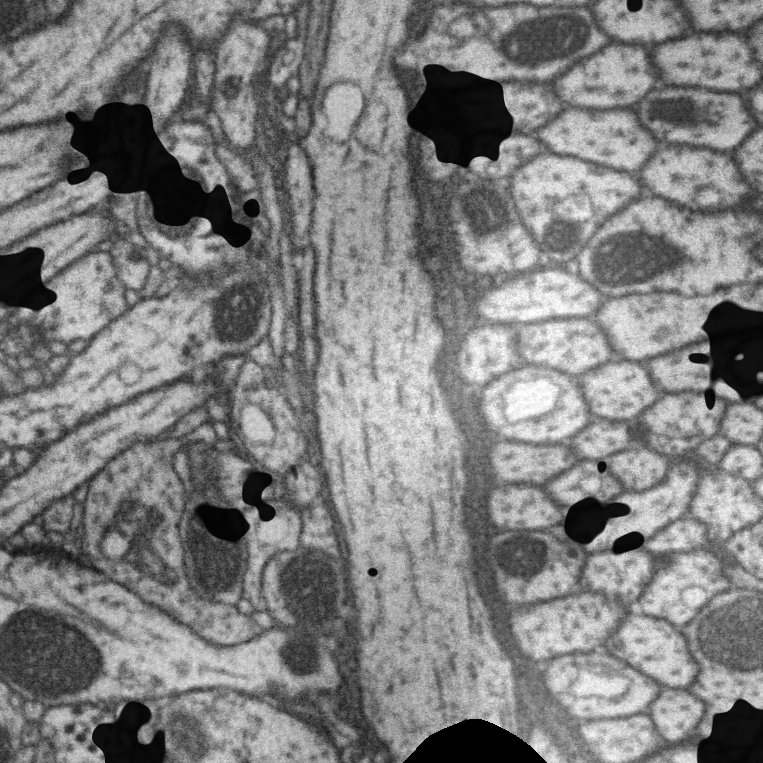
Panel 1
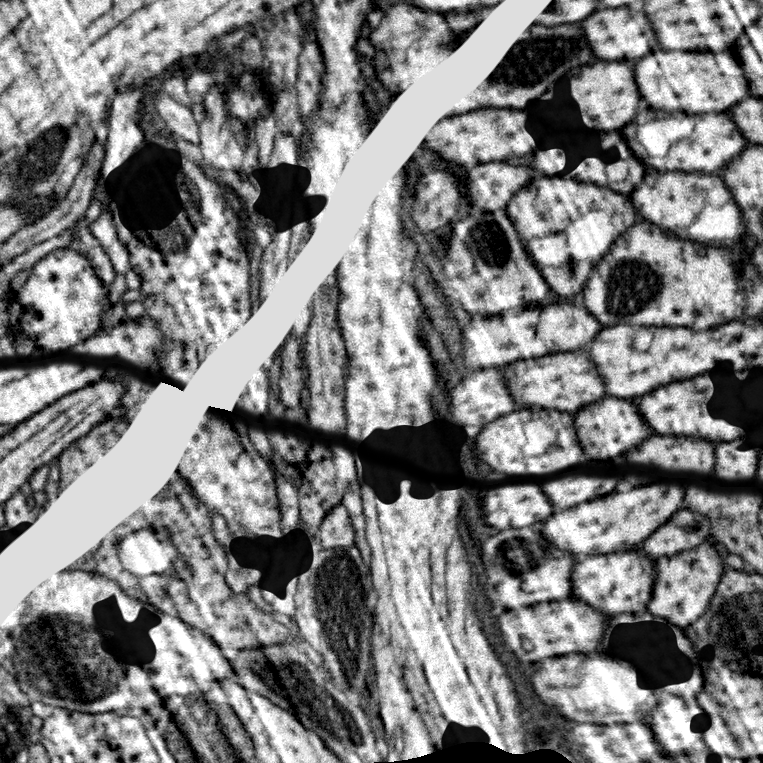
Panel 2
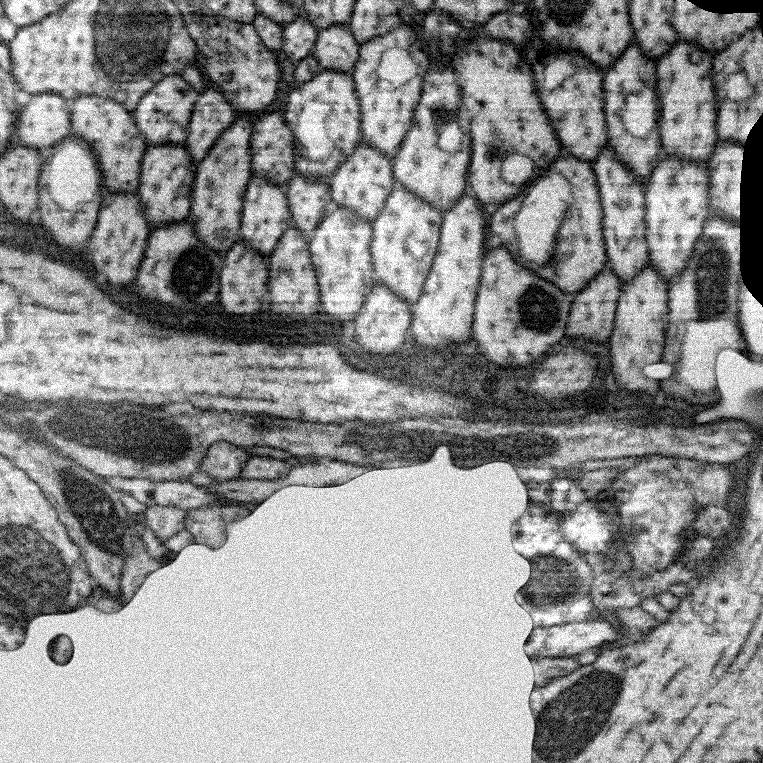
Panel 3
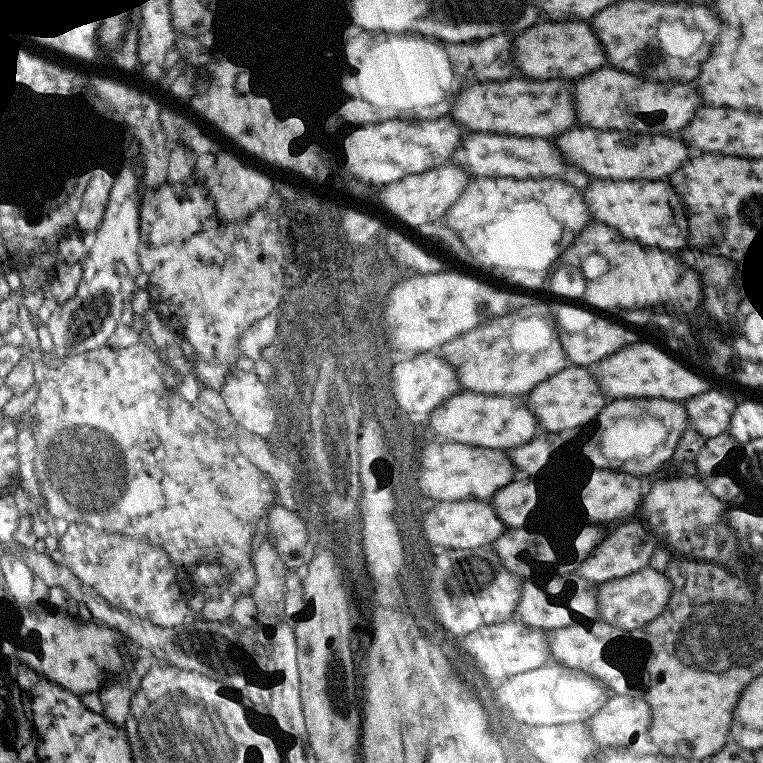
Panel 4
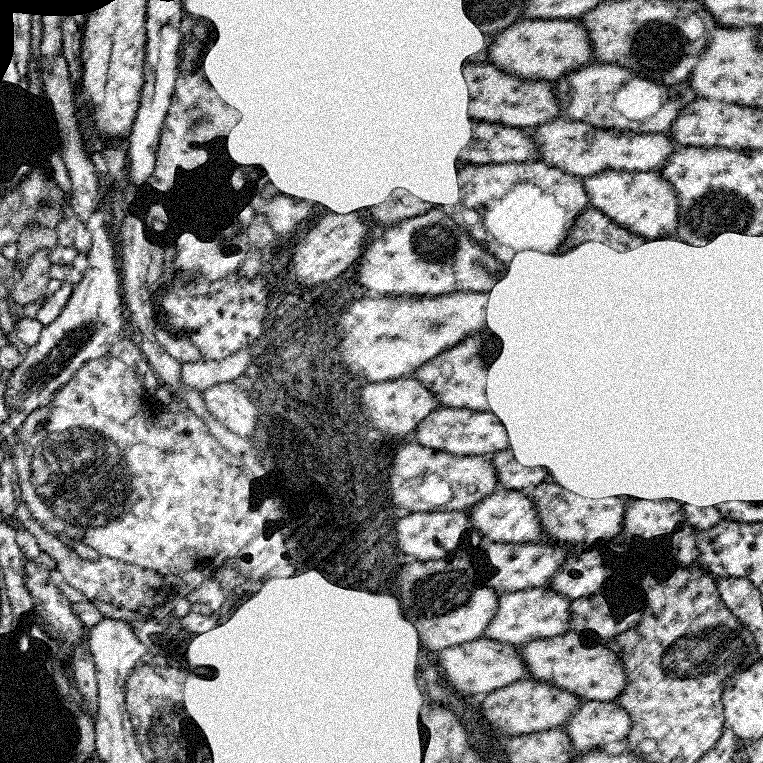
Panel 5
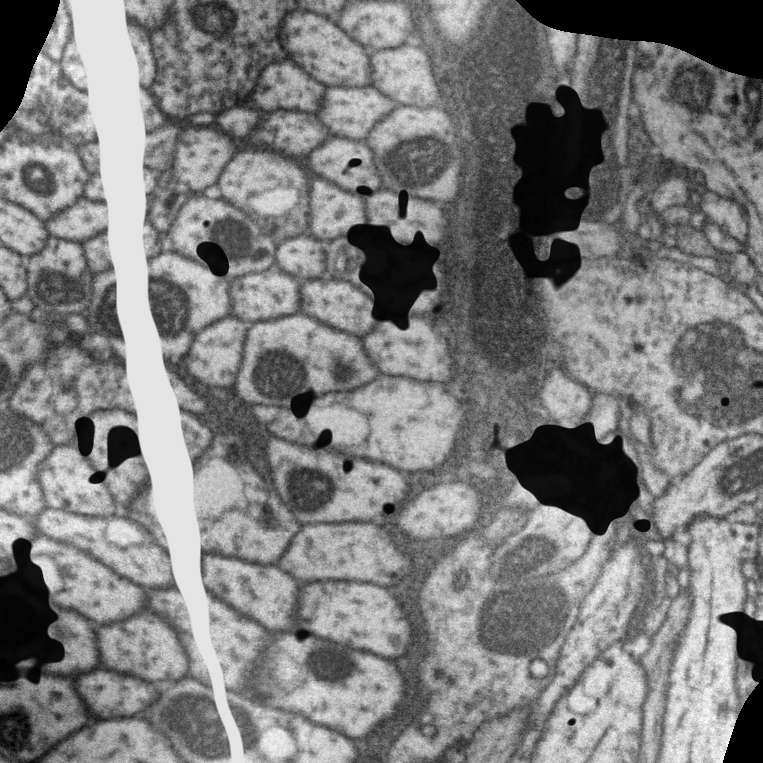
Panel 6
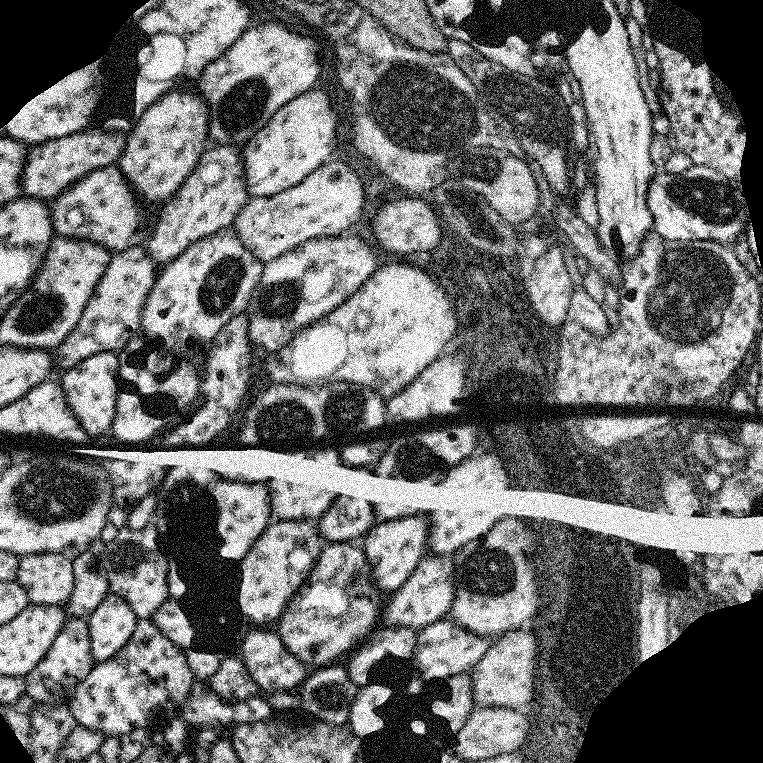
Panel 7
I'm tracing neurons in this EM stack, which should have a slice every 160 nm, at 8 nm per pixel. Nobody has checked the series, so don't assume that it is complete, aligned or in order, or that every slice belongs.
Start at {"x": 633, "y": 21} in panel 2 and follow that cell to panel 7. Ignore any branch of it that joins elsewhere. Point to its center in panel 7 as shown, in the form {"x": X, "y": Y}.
{"x": 112, "y": 214}

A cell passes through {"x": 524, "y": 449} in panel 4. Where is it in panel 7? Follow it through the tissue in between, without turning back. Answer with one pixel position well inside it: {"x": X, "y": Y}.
{"x": 352, "y": 514}

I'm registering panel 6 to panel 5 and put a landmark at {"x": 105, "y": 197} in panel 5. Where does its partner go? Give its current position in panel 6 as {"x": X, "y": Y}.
{"x": 613, "y": 636}

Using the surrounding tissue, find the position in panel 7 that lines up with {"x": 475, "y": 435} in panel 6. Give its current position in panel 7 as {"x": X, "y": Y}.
{"x": 437, "y": 292}

